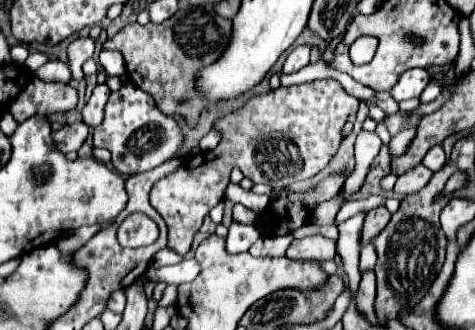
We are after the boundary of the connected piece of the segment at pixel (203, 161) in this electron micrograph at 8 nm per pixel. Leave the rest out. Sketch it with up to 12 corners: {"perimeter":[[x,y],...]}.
{"perimeter":[[343,87],[257,93],[212,151],[151,189],[189,251],[235,167],[275,189],[317,175],[357,113]]}

